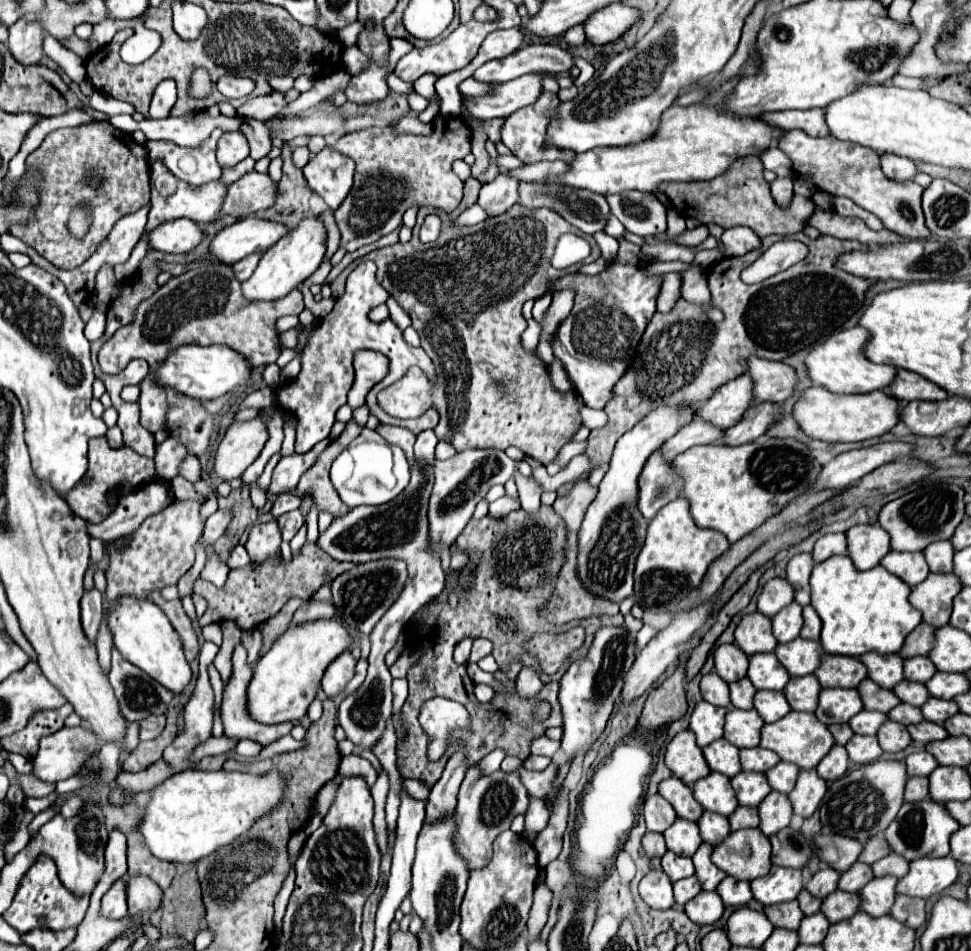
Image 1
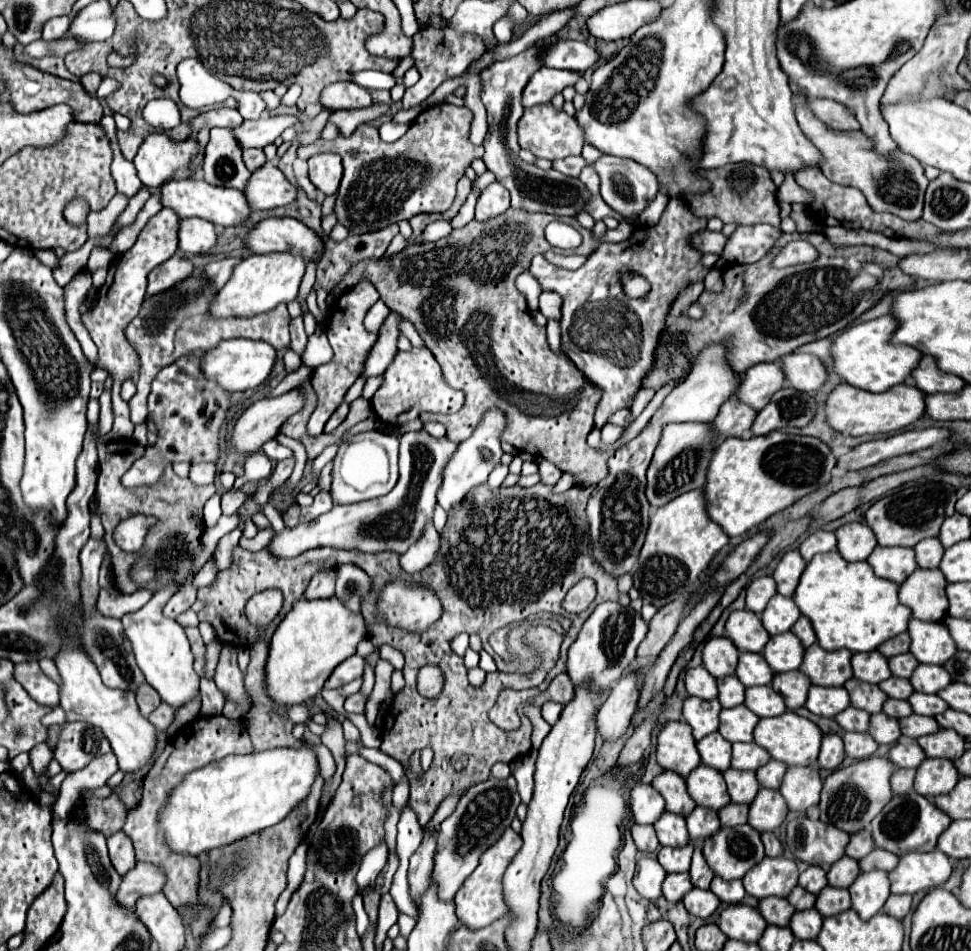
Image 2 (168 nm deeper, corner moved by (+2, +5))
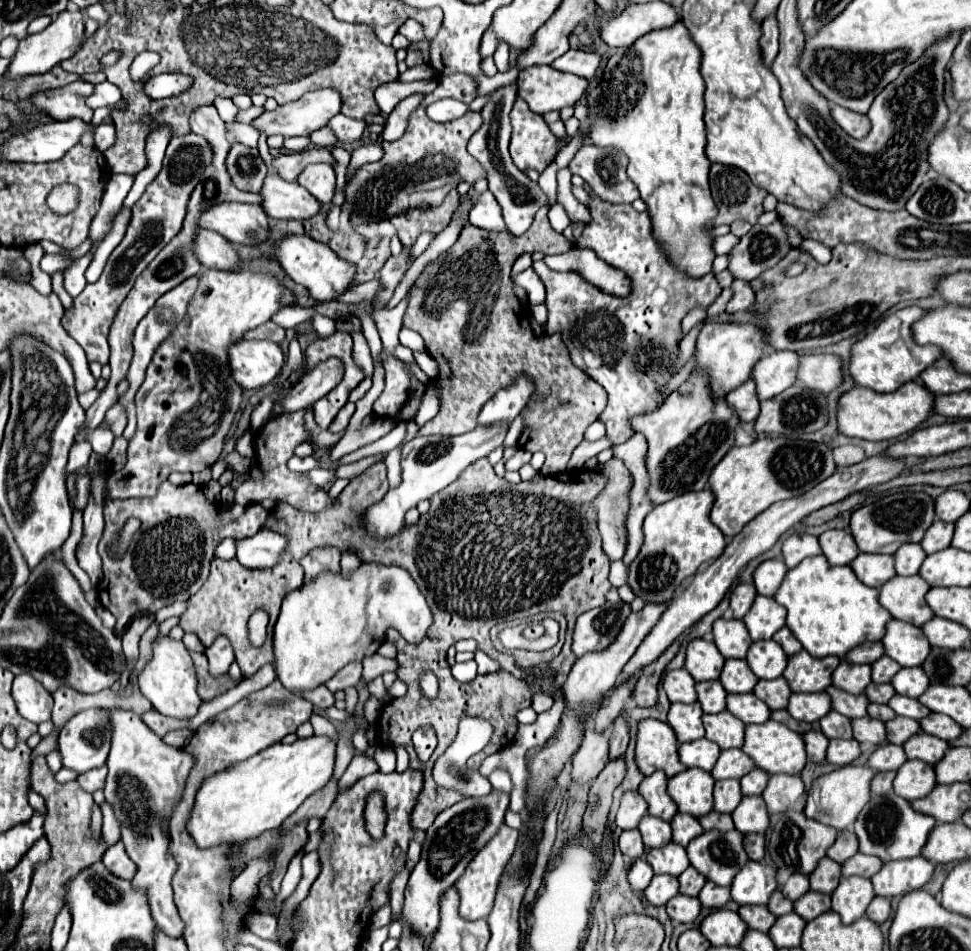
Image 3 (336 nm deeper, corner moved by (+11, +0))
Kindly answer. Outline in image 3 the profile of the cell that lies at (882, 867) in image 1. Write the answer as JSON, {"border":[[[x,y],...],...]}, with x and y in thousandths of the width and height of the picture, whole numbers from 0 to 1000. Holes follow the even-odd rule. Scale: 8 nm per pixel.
{"border":[[[884,896],[877,902],[873,902],[873,906],[867,906],[865,911],[867,911],[867,921],[898,923],[908,913],[908,906],[902,900],[892,900],[892,898]]]}

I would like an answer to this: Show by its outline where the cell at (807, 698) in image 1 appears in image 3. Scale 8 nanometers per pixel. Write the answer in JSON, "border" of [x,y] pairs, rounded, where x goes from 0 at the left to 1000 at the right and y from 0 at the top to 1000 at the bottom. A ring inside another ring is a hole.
{"border":[[[803,711],[799,715],[781,715],[777,721],[777,732],[781,732],[785,738],[791,740],[793,747],[803,747],[812,742],[812,734],[816,726],[812,723],[812,717]]]}

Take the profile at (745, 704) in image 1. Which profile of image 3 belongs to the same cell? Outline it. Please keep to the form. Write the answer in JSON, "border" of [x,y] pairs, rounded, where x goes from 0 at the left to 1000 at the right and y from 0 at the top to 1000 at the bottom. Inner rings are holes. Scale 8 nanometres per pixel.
{"border":[[[739,715],[719,717],[717,730],[719,730],[719,738],[721,738],[725,751],[739,751],[739,749],[748,747],[748,728]]]}

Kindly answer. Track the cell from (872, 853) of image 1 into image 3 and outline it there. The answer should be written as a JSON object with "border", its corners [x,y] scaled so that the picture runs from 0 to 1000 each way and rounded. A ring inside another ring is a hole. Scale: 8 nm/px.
{"border":[[[869,873],[869,875],[863,875],[863,881],[861,885],[853,892],[853,902],[857,902],[859,906],[869,906],[873,904],[875,900],[880,900],[884,896],[884,881],[877,873]]]}

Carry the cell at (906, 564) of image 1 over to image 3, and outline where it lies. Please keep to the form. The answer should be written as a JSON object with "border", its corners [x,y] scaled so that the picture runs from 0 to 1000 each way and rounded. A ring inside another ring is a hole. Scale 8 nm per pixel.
{"border":[[[884,583],[875,591],[875,597],[888,614],[900,618],[906,618],[910,612],[915,612],[915,608],[923,606],[921,587],[910,583]]]}

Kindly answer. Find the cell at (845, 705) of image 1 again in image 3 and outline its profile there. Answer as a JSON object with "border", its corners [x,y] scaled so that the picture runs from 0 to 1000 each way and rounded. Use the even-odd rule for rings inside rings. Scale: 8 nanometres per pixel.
{"border":[[[851,728],[816,730],[809,747],[814,749],[816,755],[836,761],[855,749],[855,732]]]}

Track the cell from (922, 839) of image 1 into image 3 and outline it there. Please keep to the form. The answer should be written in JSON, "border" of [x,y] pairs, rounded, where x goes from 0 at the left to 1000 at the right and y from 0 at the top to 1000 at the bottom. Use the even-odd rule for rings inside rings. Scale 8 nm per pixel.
{"border":[[[910,835],[906,839],[898,839],[894,848],[884,856],[884,862],[880,866],[884,885],[886,885],[886,896],[904,900],[908,906],[919,906],[919,904],[929,904],[929,902],[941,902],[947,898],[950,890],[956,883],[958,873],[962,871],[962,860],[954,856],[945,856],[939,852],[937,843],[919,835]]]}

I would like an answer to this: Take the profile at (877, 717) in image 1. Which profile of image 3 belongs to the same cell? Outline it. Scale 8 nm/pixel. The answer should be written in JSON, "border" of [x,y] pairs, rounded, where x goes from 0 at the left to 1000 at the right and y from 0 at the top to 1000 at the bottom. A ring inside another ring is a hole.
{"border":[[[859,747],[853,749],[844,757],[844,768],[851,772],[851,776],[877,776],[875,755],[871,755]]]}

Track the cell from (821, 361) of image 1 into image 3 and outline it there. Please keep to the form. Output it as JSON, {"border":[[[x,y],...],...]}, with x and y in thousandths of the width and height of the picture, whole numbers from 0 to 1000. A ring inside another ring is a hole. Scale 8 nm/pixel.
{"border":[[[933,322],[912,332],[900,349],[892,351],[877,364],[875,393],[884,406],[898,408],[902,412],[921,412],[937,400],[943,400],[960,381],[970,376],[966,364],[947,364],[939,355],[939,341],[954,330],[952,324]]]}

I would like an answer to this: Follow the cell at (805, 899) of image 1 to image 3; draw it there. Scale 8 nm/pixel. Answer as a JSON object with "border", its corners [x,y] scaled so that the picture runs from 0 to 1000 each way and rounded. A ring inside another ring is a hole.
{"border":[[[799,936],[795,940],[795,944],[791,946],[791,957],[797,961],[797,963],[807,963],[807,961],[814,961],[818,957],[816,953],[816,946],[807,944],[807,940],[803,936]]]}

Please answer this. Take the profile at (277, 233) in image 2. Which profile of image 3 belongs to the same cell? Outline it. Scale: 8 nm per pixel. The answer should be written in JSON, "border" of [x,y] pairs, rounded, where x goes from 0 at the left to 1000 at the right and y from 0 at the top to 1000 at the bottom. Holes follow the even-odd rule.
{"border":[[[295,248],[295,250],[286,252],[282,259],[282,269],[286,271],[286,275],[290,278],[295,288],[303,297],[315,301],[317,307],[321,309],[321,313],[327,318],[346,315],[360,303],[360,297],[365,294],[365,284],[367,284],[365,278],[350,273],[346,265],[342,265],[338,259],[325,254],[317,248]]]}

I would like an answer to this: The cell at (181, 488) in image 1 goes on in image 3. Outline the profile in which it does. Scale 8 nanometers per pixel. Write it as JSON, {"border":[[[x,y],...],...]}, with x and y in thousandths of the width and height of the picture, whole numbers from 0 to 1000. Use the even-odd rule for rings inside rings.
{"border":[[[173,505],[163,513],[159,524],[144,526],[107,526],[107,547],[109,555],[105,568],[101,572],[101,580],[107,591],[107,608],[109,616],[101,620],[103,635],[111,639],[119,648],[119,662],[128,662],[132,654],[142,650],[142,646],[161,646],[165,639],[175,637],[181,631],[194,631],[198,625],[206,620],[216,601],[216,591],[220,587],[222,574],[231,566],[255,566],[264,562],[276,536],[270,530],[260,530],[251,536],[251,540],[243,547],[243,553],[229,553],[227,559],[218,559],[218,555],[227,547],[227,534],[220,528],[214,528],[210,522],[210,513],[204,509],[179,511]],[[132,545],[144,547],[144,557],[138,562],[134,576],[126,587],[117,587],[111,580],[109,572],[122,566],[124,555]],[[175,545],[196,545],[196,547],[175,547]],[[140,580],[140,585],[138,585]]]}

